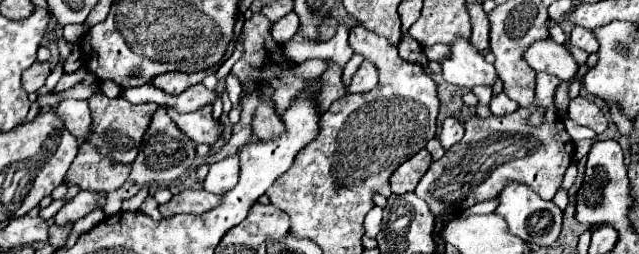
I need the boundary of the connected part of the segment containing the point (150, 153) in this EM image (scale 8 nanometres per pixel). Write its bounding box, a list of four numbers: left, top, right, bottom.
[105,107,197,217]

